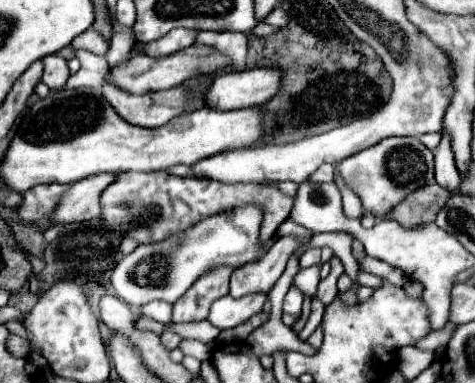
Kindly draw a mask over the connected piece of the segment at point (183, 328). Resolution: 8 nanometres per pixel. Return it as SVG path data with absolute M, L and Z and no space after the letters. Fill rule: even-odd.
M200 321L200 323L182 323L182 325L176 325L176 323L170 323L168 329L176 331L178 335L182 335L184 339L200 339L204 343L210 343L210 341L216 341L220 329L214 327L210 321Z

